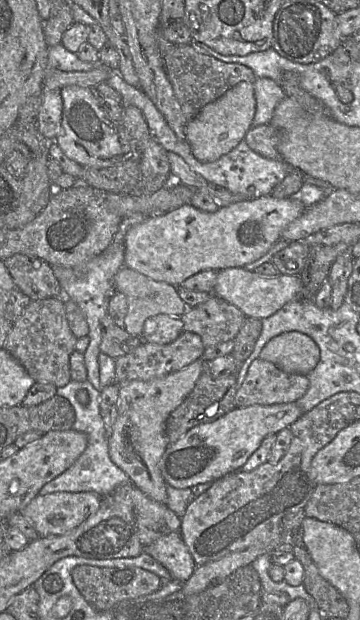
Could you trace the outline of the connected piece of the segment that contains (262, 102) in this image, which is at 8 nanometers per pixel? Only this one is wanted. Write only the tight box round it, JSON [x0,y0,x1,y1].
[252,78,286,127]

